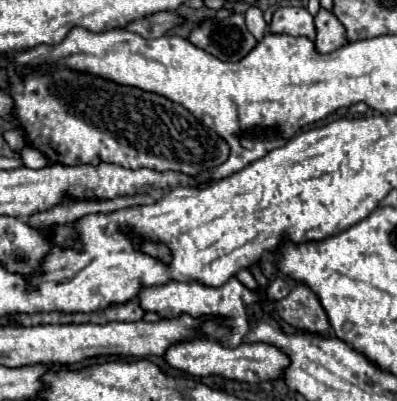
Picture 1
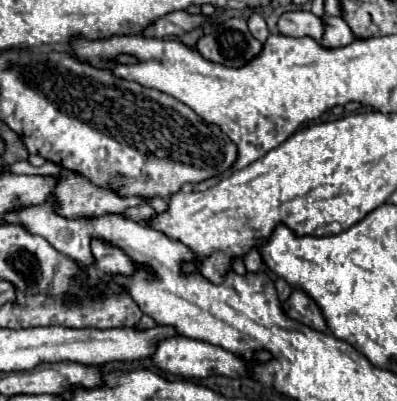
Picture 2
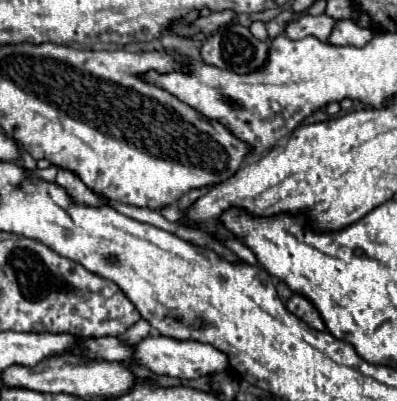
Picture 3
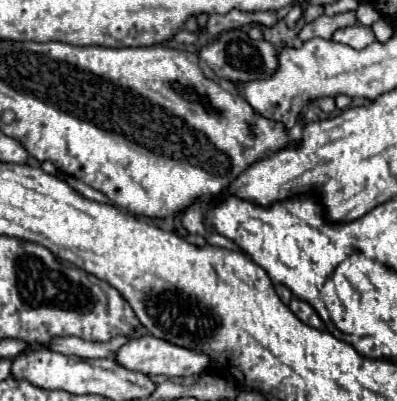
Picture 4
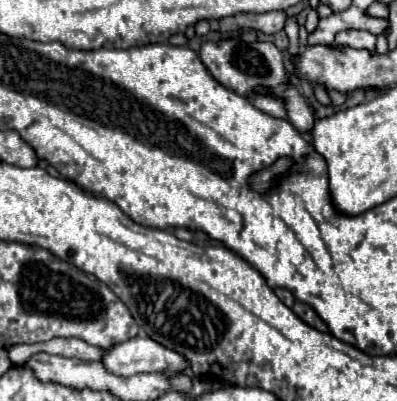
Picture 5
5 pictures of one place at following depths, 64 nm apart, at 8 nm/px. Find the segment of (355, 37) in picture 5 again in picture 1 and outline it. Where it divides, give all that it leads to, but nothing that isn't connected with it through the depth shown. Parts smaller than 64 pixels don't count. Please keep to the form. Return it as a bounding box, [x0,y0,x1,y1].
[314,8,348,54]

